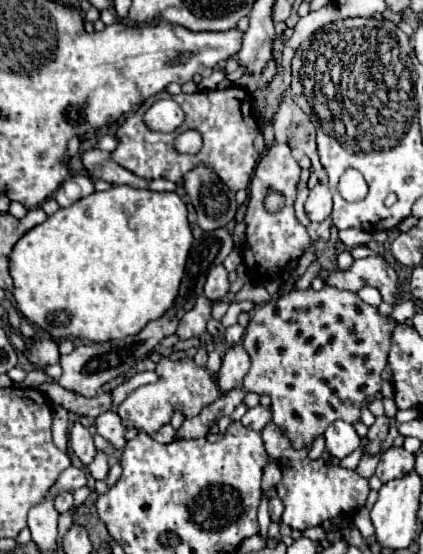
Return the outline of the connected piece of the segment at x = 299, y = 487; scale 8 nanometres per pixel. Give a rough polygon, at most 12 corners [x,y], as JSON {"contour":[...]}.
{"contour":[[274,422],[264,448],[286,460],[278,498],[296,530],[358,512],[370,494],[354,470],[292,450]]}

